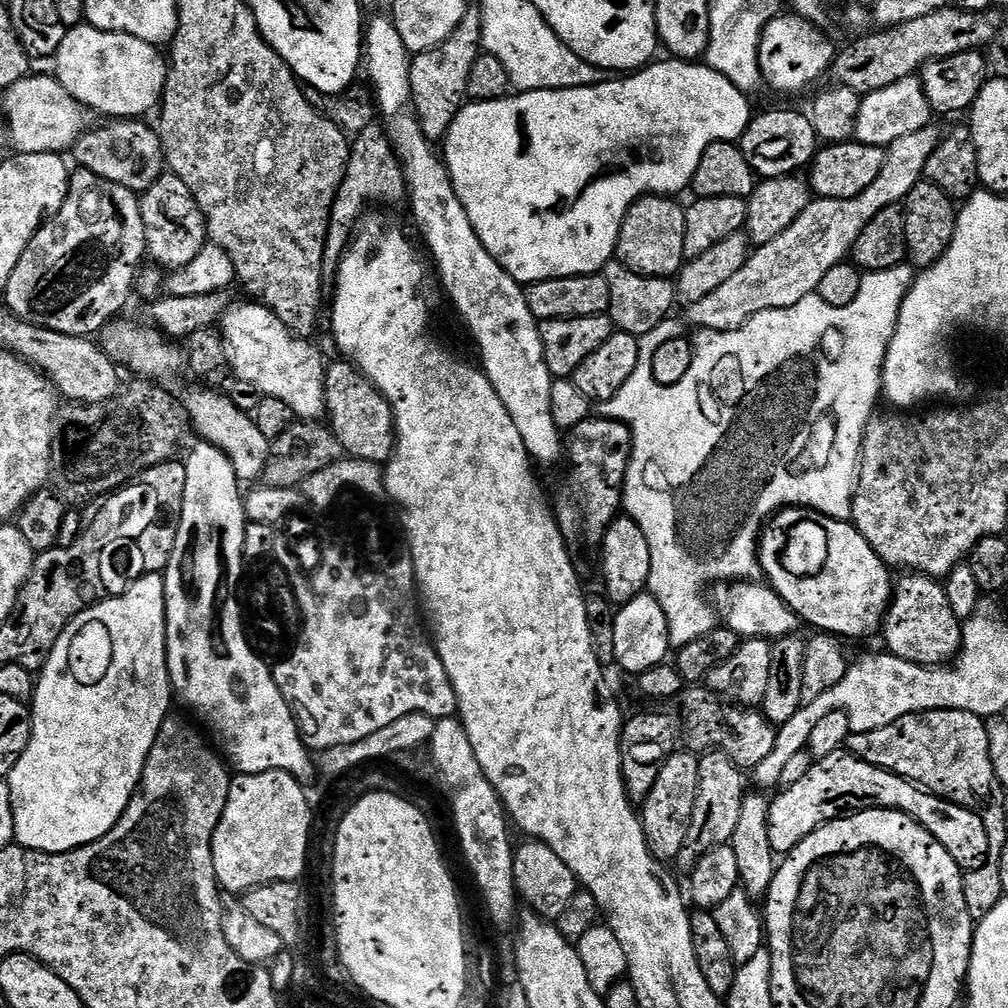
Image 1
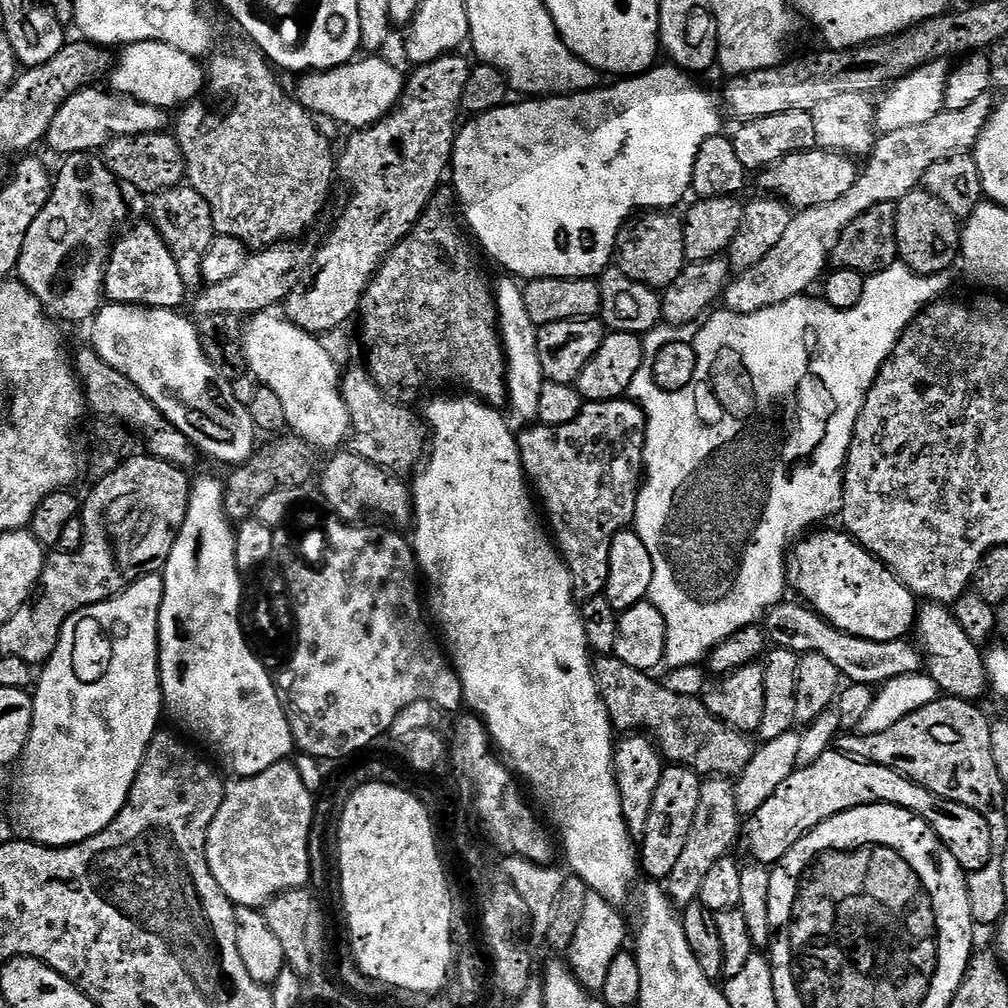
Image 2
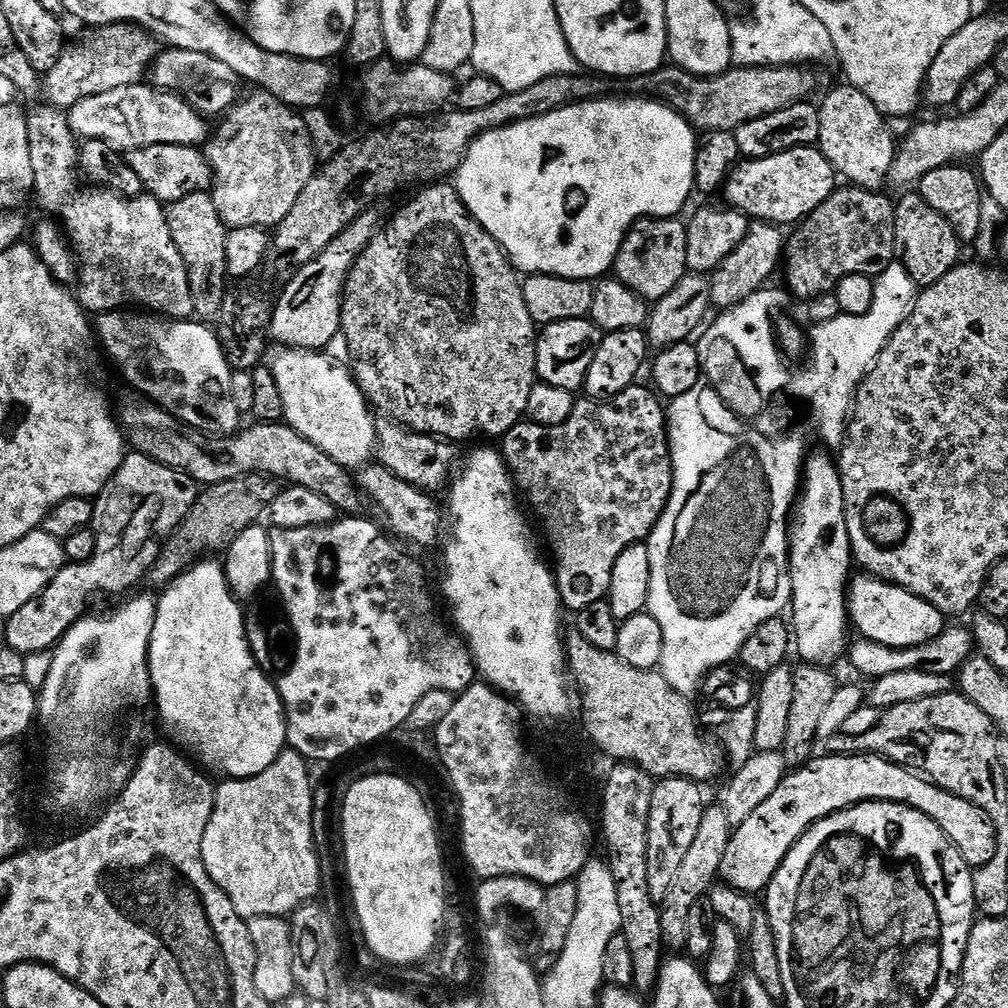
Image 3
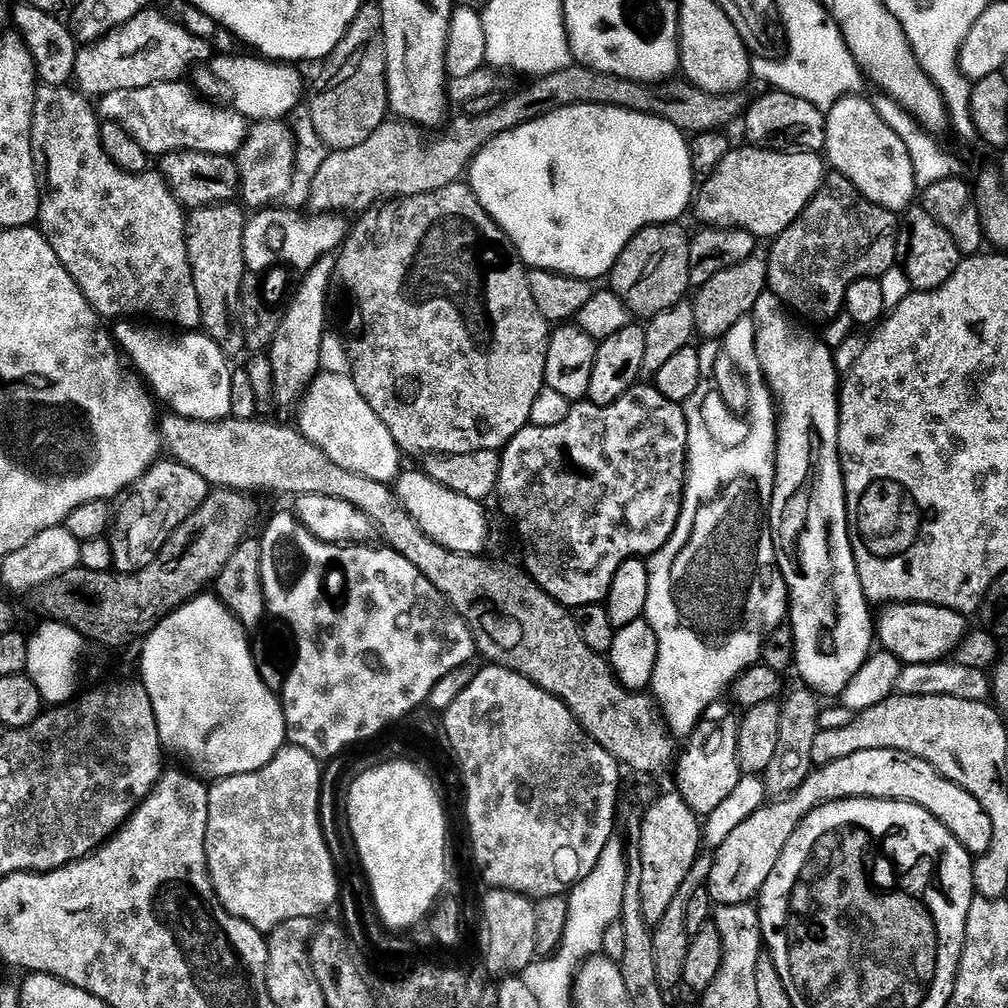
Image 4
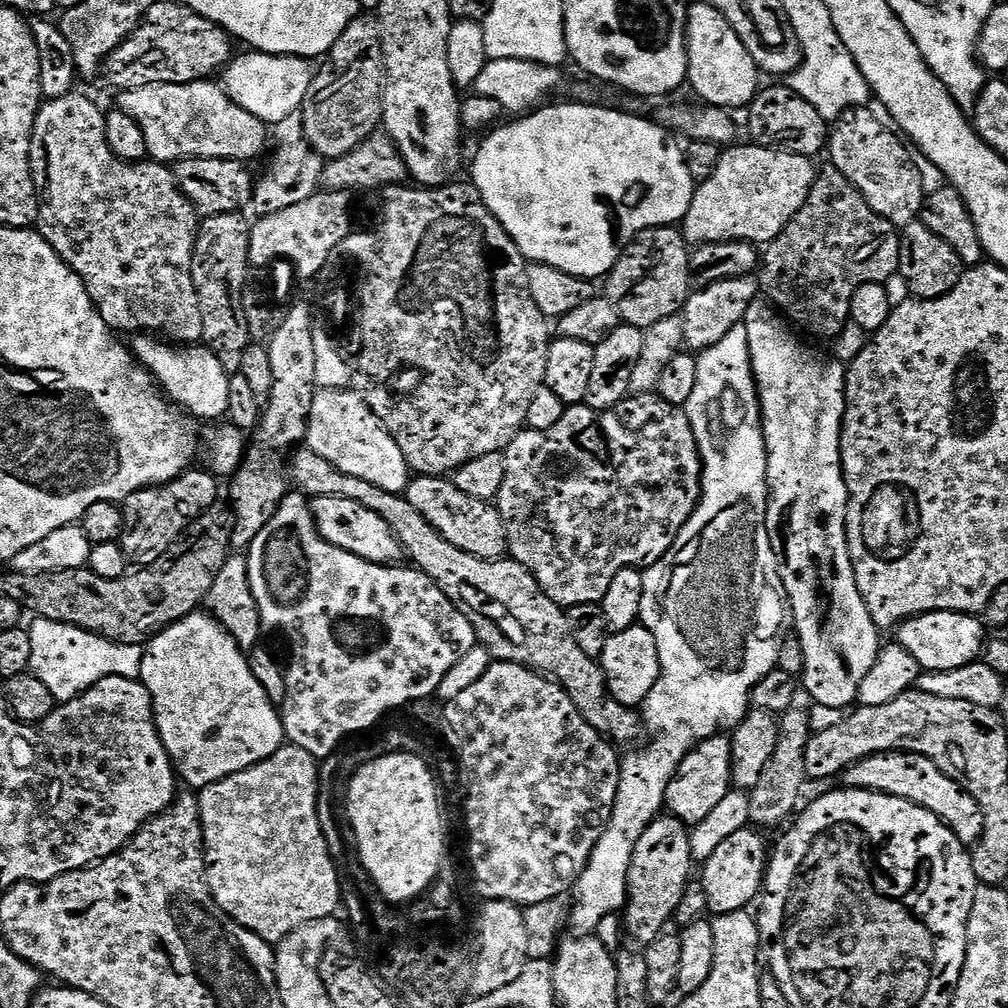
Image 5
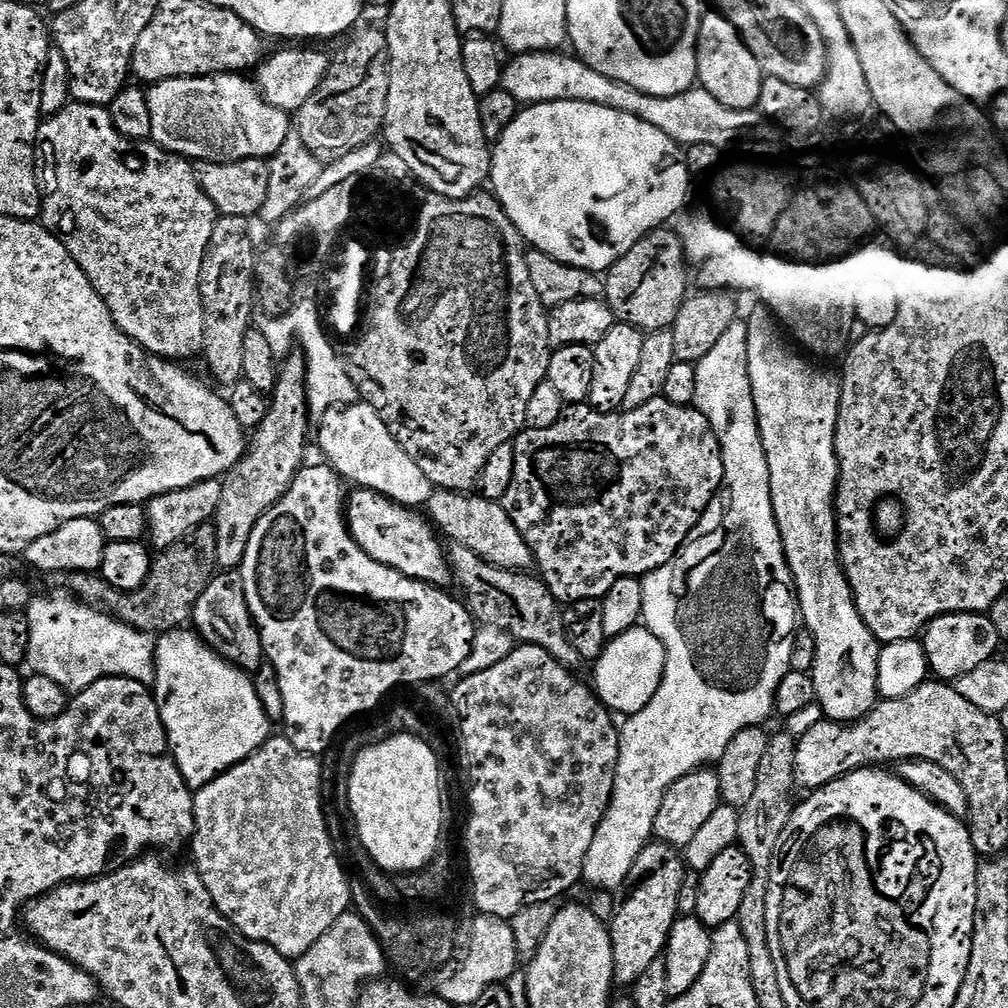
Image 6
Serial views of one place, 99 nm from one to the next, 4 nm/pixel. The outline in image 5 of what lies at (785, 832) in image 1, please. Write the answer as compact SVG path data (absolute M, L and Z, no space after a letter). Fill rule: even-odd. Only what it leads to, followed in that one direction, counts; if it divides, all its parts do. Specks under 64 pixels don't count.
M884 752L866 757L842 773L842 784L845 788L861 788L871 792L881 792L908 800L911 804L930 810L942 821L965 846L980 843L984 833L984 815L982 806L966 789L950 778L930 758L912 752ZM752 826L738 830L702 864L702 879L709 913L721 916L731 912L743 912L752 899L755 901L761 895L764 874L768 870L770 859L770 844L759 835L761 833Z

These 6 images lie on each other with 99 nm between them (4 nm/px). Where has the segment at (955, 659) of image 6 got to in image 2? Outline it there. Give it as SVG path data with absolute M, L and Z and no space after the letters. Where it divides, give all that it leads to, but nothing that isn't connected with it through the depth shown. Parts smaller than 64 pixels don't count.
M813 531L795 545L790 556L790 584L793 589L796 587L797 594L801 596L797 597L807 602L812 611L817 612L829 624L833 624L835 628L851 636L866 638L874 642L905 639L913 631L916 622L917 597L879 558L867 552L860 543L848 535L847 531L839 531Z

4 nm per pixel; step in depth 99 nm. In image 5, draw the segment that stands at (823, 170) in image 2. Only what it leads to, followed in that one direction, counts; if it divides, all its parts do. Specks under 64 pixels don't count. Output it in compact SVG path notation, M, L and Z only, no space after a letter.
M745 142L740 152L736 146L721 151L718 170L714 170L714 174L710 174L710 178L693 191L688 213L682 221L685 240L692 246L731 240L747 240L757 246L771 244L774 238L778 238L778 234L782 234L790 218L794 218L794 214L798 214L798 210L802 210L807 202L818 171L817 165L812 164L815 163L809 157L784 152L781 148L761 148L759 144L751 142Z

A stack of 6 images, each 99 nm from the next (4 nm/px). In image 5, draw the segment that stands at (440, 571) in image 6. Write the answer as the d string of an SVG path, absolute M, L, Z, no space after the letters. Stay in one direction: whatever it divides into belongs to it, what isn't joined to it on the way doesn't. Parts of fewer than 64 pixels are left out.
M318 496L311 501L311 506L316 529L320 531L322 538L326 538L326 542L375 564L392 566L402 556L400 540L390 528L390 522L386 522L382 514L376 514L374 510L362 506L362 502L354 502L350 498Z

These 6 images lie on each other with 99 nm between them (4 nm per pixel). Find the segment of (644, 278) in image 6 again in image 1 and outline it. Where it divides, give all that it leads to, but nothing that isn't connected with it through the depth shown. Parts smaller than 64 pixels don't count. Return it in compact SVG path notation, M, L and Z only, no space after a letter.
M642 196L628 207L618 234L615 259L634 274L672 278L684 267L685 205L671 196Z

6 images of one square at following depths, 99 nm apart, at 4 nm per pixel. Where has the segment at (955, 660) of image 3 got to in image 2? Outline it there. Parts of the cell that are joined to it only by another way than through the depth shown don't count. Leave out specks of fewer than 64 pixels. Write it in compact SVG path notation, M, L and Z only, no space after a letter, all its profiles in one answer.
M781 602L766 614L766 631L769 641L775 647L785 648L797 654L813 652L822 654L822 658L830 658L834 666L842 673L845 681L854 684L870 684L883 686L894 678L915 676L925 667L926 657L911 639L891 640L890 642L874 642L866 638L858 638L838 630L812 611L803 603L788 604Z

